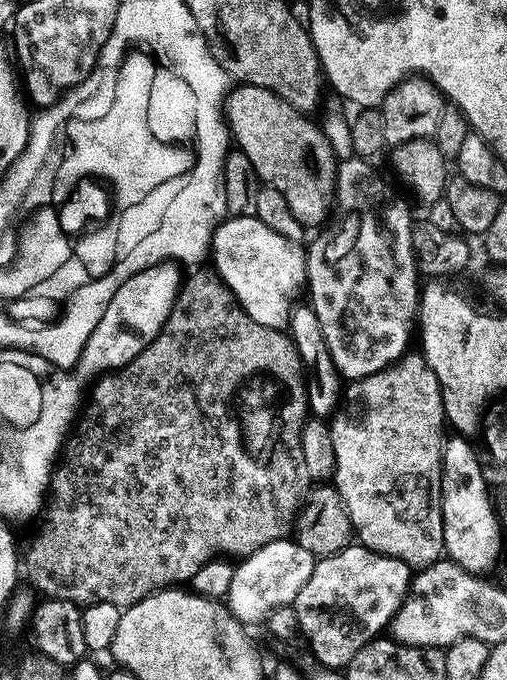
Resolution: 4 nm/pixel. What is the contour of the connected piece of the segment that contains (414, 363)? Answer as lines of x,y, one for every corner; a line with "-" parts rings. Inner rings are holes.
405,355
404,359
395,366
378,373
376,376
368,376
362,384
368,387
368,393
364,396
364,404
352,404
348,409
337,411
330,420
332,433
332,445
334,446
334,458
336,470
334,473
334,487
339,492
342,502
352,519
352,526
359,543
372,552
377,552
390,558
398,558
406,562
413,569
423,570
430,564
441,559
444,552
444,523
442,522
442,510
440,509
440,466
442,441
445,439
446,417
444,415
444,403
440,393
440,384
428,365
424,363
423,355

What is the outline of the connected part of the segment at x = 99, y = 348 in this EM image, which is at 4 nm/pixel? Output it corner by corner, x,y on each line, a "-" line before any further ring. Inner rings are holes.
172,262
155,264
153,268
134,274
122,282
122,286
118,286
78,361
82,379
91,381
97,374
126,367
131,360
138,358
138,354
142,354
142,350
146,350
146,346
150,346
150,342
154,342
172,313
172,307
176,305
176,294
182,283
179,270

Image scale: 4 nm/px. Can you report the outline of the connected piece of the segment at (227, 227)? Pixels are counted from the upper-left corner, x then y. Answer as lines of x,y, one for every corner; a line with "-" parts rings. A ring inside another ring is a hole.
254,214
233,216
225,219
223,224
216,228
212,235
210,260
213,260
214,271
220,277
221,282
236,296
237,302
254,322
262,326
270,326
281,330
287,329
288,315
292,312
296,295
301,295
306,284
306,252
299,243
282,238
280,234
274,234
270,226
266,226

